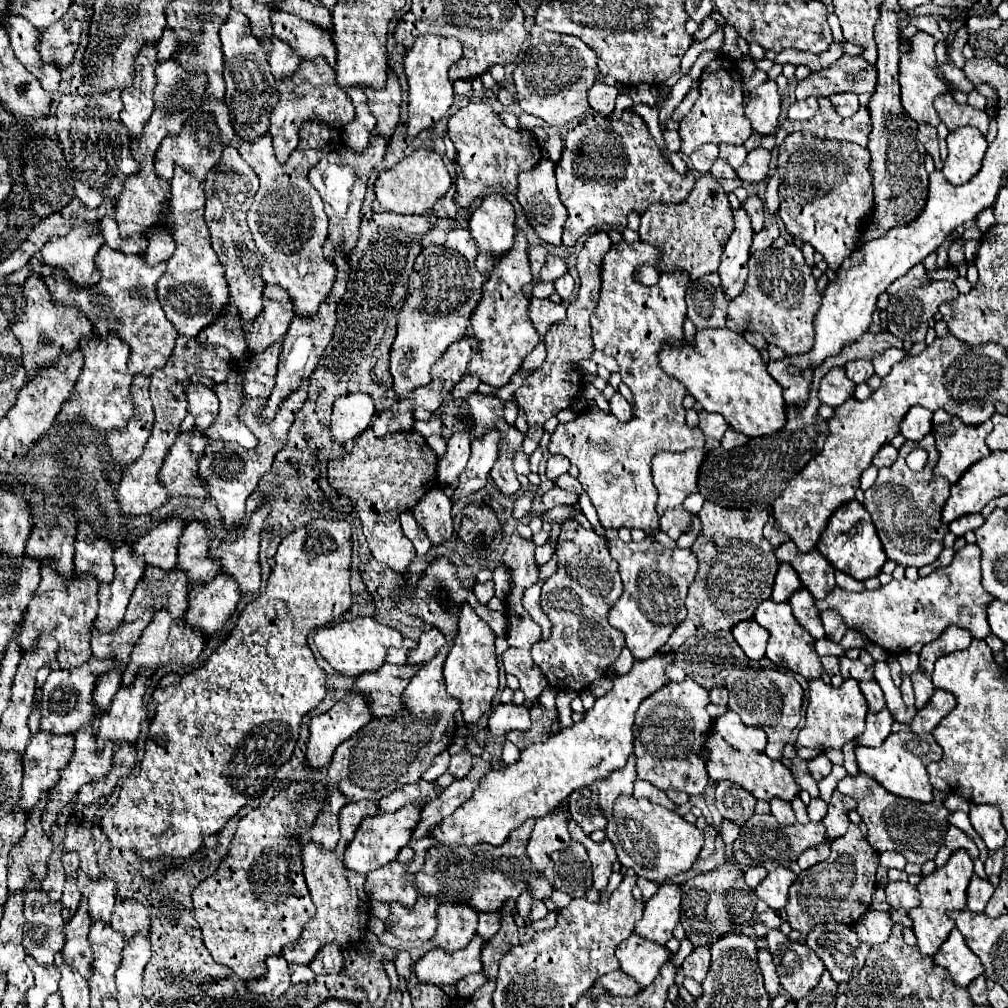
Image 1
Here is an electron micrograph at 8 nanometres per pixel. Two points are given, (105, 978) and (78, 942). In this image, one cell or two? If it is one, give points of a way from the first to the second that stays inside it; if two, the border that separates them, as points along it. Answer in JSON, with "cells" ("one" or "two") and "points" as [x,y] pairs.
{"cells":"two","points":[[88,979],[91,975],[92,963],[94,960],[92,942],[89,938],[89,932],[91,929],[92,921]]}

